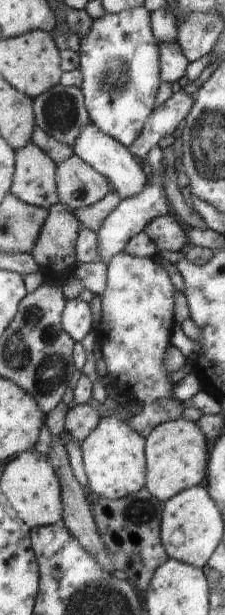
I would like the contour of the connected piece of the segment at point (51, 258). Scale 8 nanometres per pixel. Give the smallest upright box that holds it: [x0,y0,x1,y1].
[31,201,79,275]

